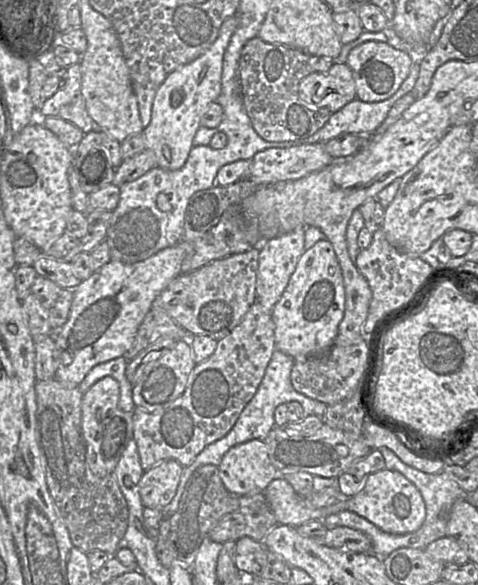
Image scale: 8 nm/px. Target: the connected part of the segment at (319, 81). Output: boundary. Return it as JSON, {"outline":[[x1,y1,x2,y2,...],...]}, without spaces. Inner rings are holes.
{"outline":[[334,63,326,72,305,77,298,94,308,105,334,113,356,98,353,72,346,63]]}

